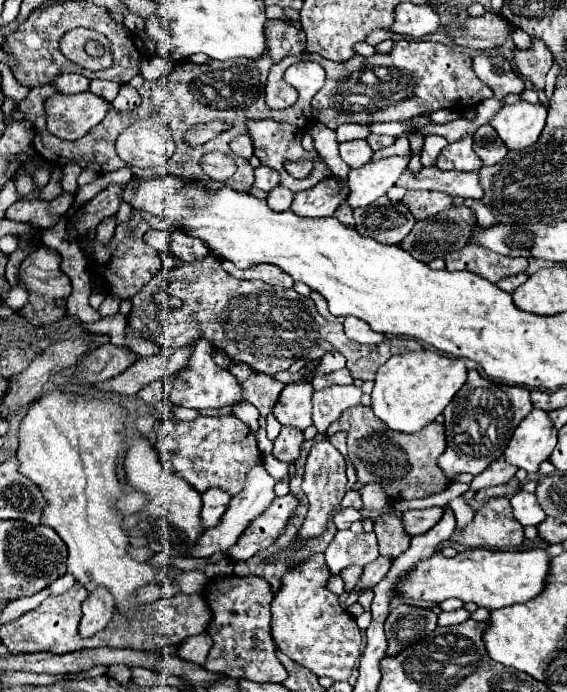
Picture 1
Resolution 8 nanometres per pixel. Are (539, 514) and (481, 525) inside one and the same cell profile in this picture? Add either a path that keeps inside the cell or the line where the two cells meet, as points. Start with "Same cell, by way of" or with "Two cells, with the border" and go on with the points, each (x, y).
Two cells, with the border (510, 498), (510, 504), (512, 507), (514, 518), (517, 519), (517, 521), (521, 523), (521, 525), (524, 527)

